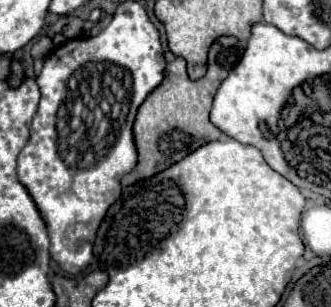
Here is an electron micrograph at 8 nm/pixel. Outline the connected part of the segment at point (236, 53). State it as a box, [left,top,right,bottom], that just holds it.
[130,37,244,183]

